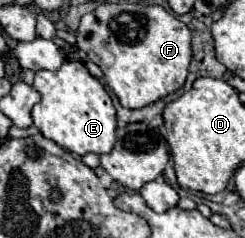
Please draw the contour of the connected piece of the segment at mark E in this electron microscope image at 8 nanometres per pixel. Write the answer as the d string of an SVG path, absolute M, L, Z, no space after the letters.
M67 60L57 70L37 70L33 86L41 94L41 102L33 106L33 124L45 138L57 142L77 156L87 152L111 152L117 130L115 108L105 86L99 82L99 78L89 74L83 62Z

